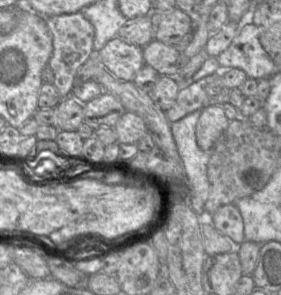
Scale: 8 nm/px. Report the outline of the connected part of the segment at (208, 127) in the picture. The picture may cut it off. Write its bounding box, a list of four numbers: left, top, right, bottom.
[195,106,229,151]

